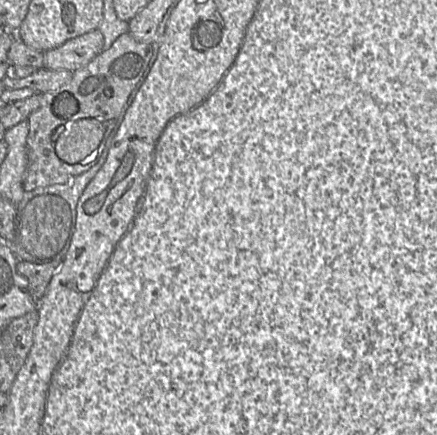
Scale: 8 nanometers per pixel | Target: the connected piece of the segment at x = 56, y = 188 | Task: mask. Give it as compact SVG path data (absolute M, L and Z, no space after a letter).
M115 124L106 140L99 161L89 170L75 177L68 183L56 184L24 192L23 199L16 205L14 240L8 243L18 260L36 264L63 262L76 227L77 203L88 183L104 165L119 127L120 124Z

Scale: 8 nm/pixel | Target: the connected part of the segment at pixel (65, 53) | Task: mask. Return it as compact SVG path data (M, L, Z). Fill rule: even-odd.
M95 29L45 52L44 68L75 72L102 53L103 45L104 37L99 29Z

